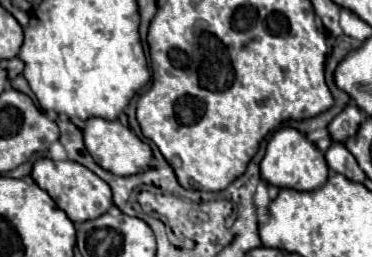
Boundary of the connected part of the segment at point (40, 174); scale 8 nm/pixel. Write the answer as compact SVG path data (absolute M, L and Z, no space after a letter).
M43 157L43 159L37 159L33 163L31 177L35 179L35 183L39 187L43 187L51 195L57 209L65 211L65 215L73 223L83 223L83 221L89 221L89 219L97 219L99 215L103 215L113 205L111 187L101 177L97 177L93 171L83 167L81 163L75 163L75 161L51 161L51 159Z

